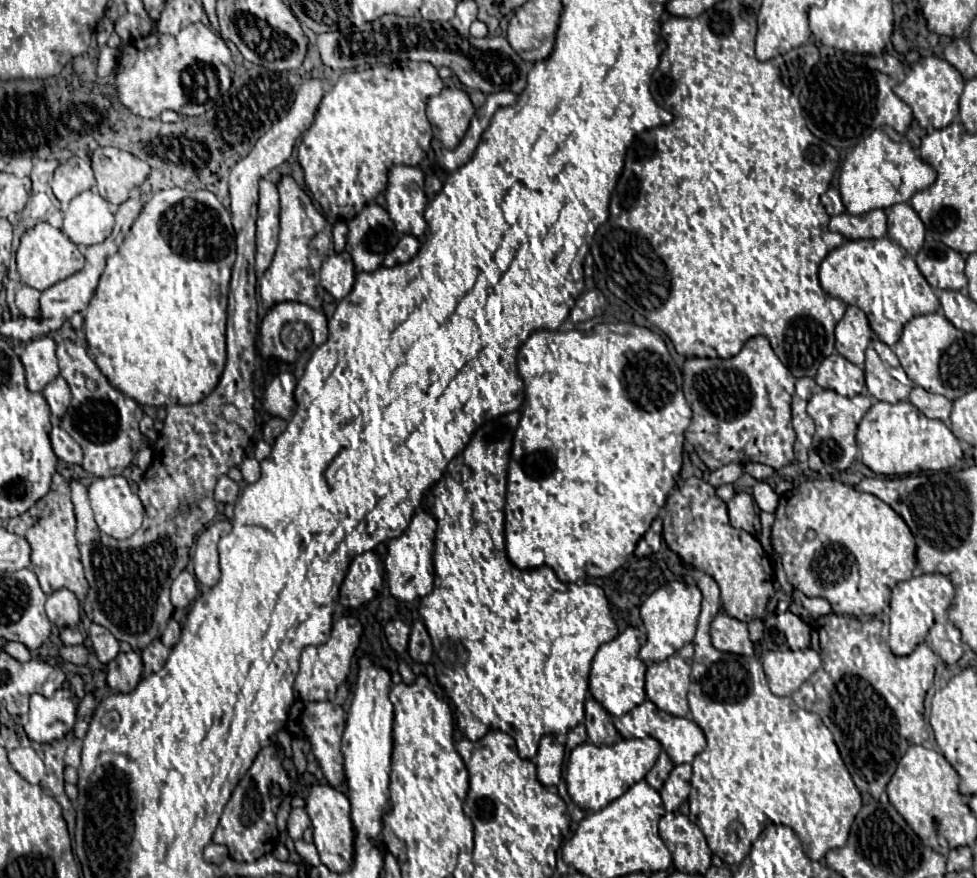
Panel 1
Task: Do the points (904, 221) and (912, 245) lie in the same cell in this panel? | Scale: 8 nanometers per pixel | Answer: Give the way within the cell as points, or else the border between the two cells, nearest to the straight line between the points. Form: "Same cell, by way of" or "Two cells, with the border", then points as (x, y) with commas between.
Same cell, by way of (918, 232)

